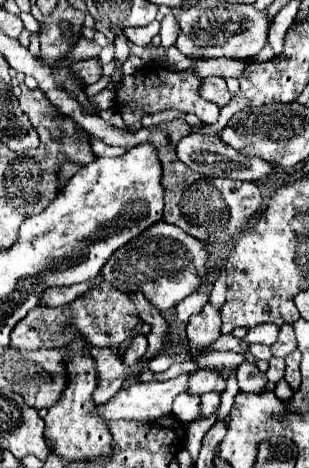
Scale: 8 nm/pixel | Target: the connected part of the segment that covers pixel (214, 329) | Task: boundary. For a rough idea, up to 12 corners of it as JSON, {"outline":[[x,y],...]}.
{"outline":[[211,302],[189,318],[191,354],[207,352],[221,336],[221,314]]}

